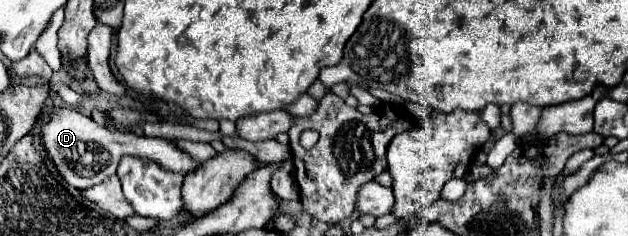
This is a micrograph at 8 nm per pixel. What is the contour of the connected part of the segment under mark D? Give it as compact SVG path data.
M51 107L47 121L41 127L41 143L53 161L59 175L75 189L85 189L101 183L117 171L119 159L123 155L139 155L147 159L155 159L161 167L179 171L187 175L199 163L193 161L187 153L179 151L171 141L157 137L139 137L135 133L111 133L105 127L99 127L91 117L71 109L71 107Z

